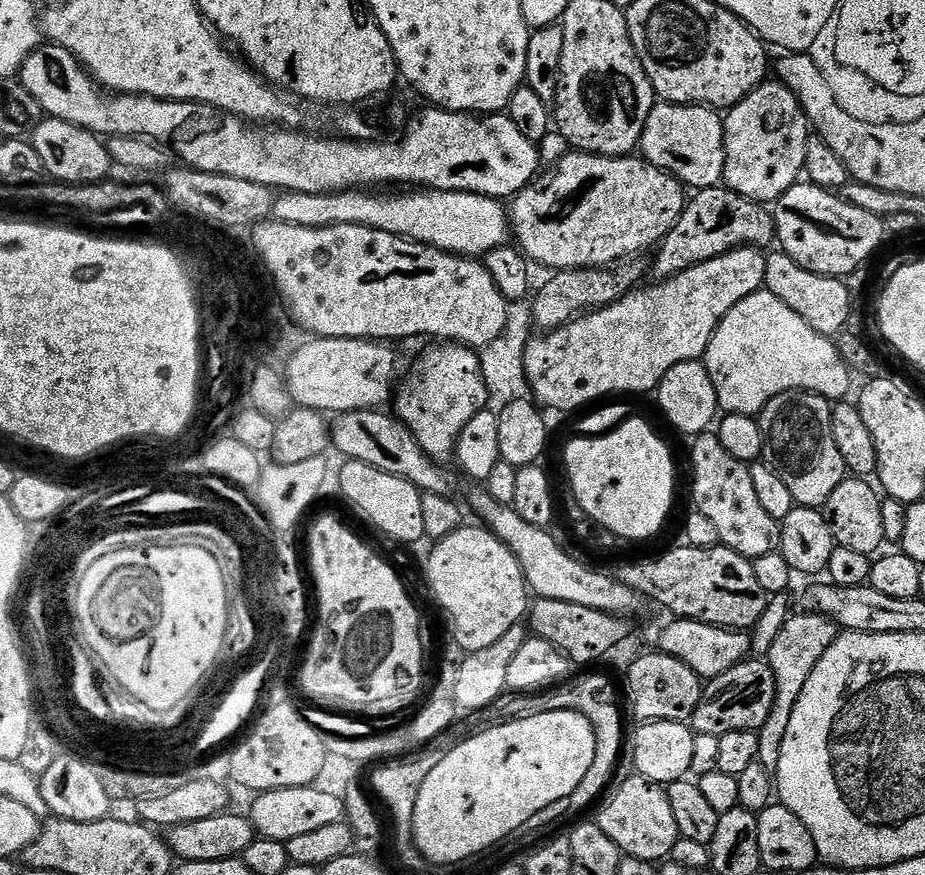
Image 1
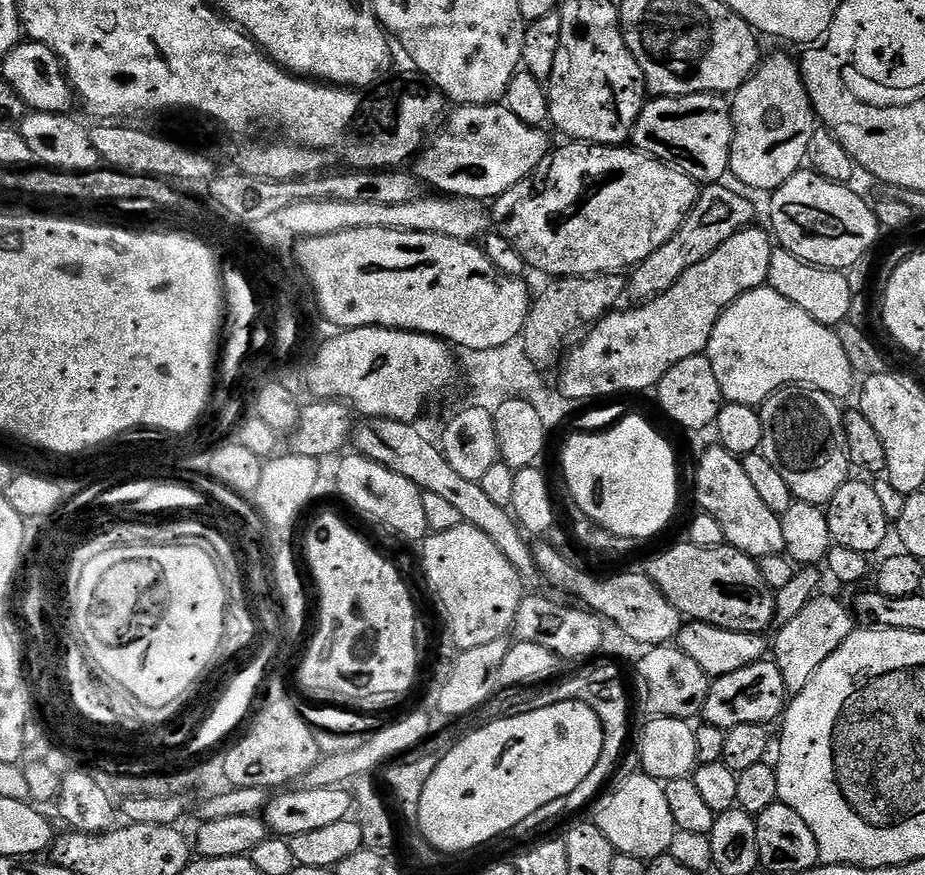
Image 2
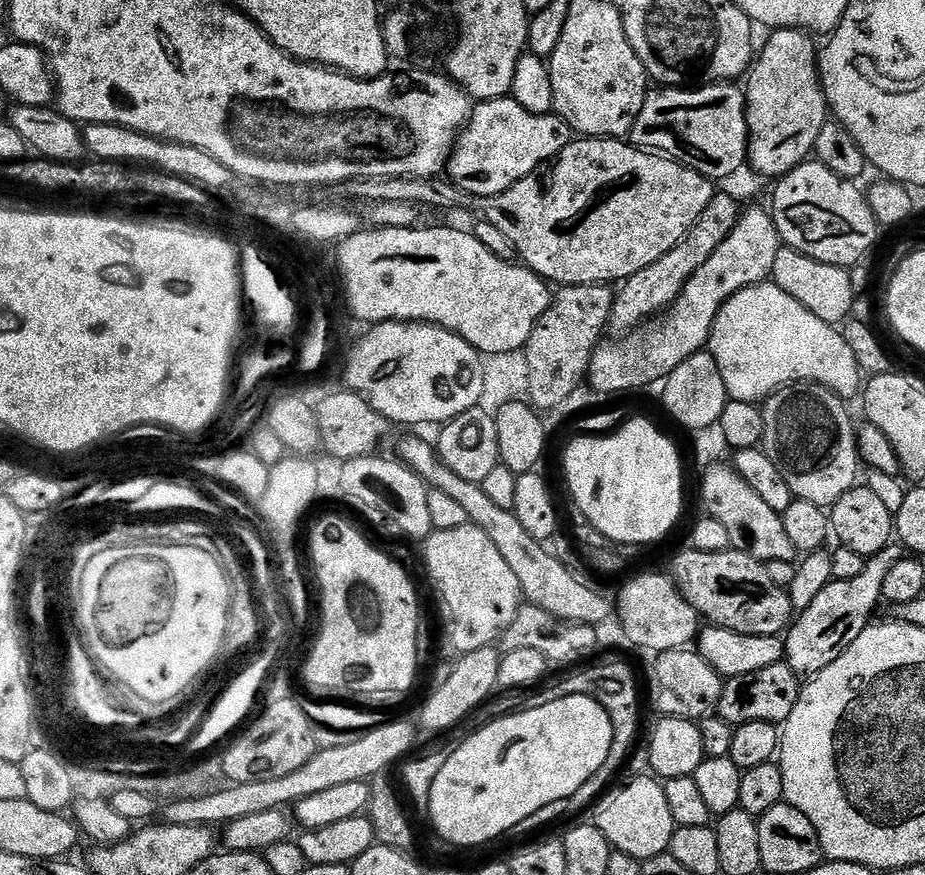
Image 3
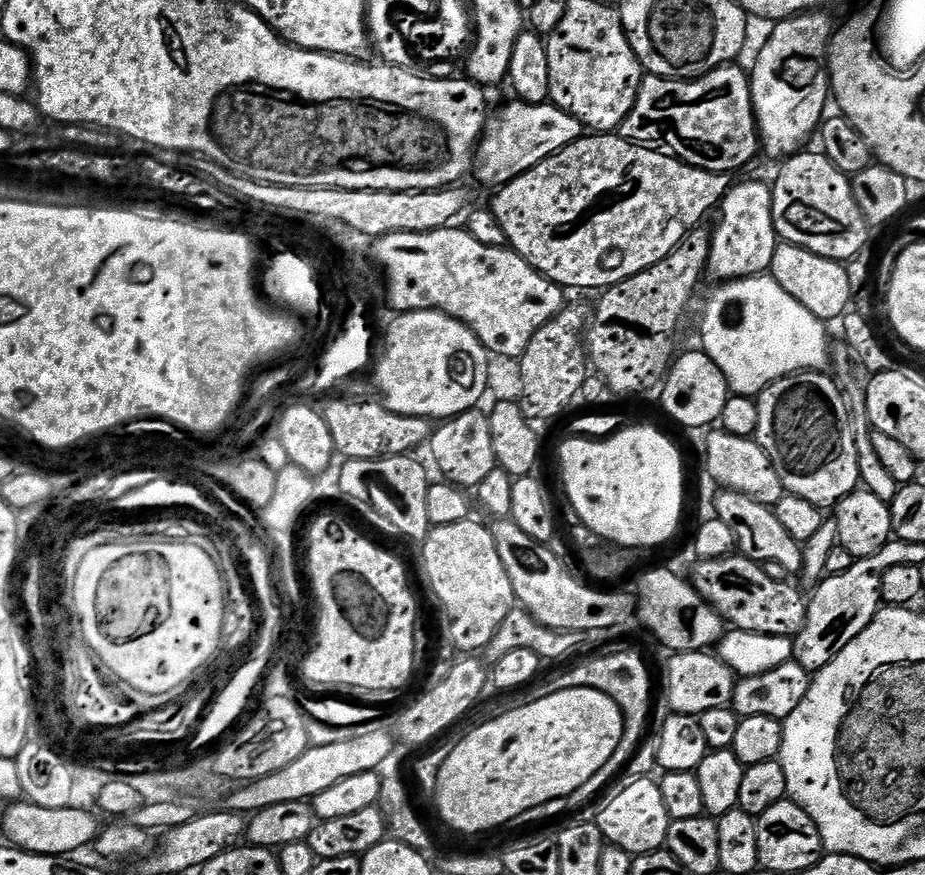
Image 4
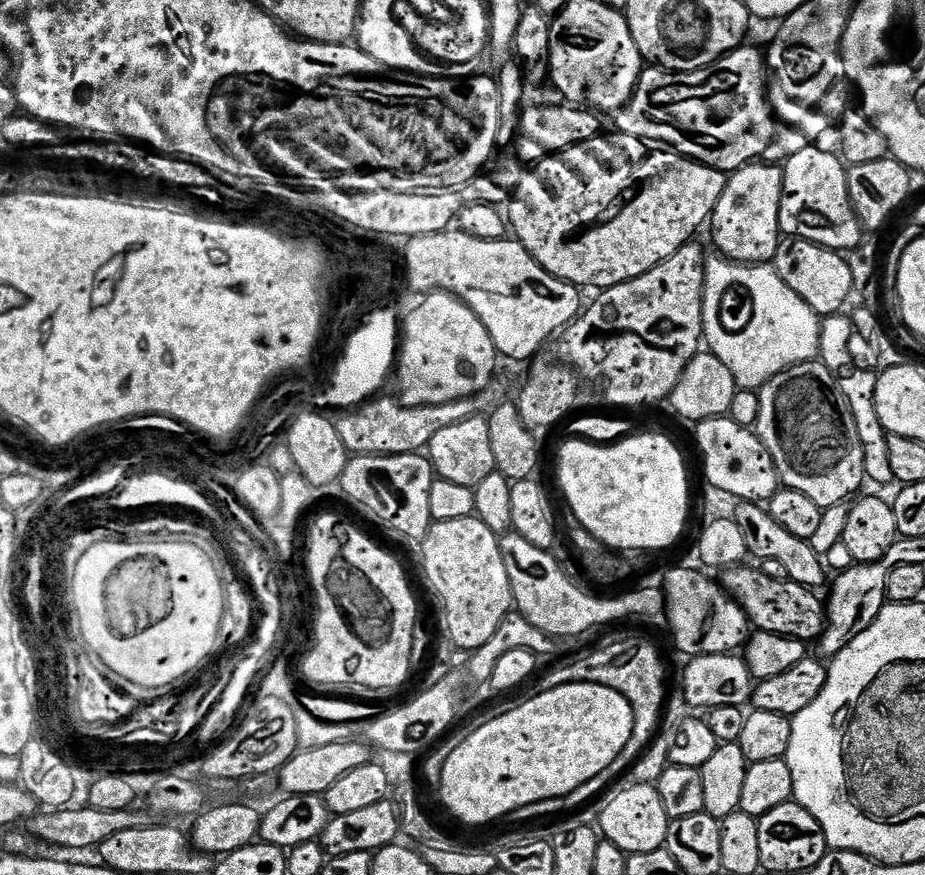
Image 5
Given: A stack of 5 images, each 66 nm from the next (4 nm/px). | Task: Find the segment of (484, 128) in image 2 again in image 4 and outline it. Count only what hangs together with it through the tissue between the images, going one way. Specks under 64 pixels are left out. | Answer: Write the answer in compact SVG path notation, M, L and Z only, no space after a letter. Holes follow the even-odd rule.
M519 98L513 101L513 104L506 105L497 116L495 113L489 119L488 127L480 137L474 157L474 176L484 184L508 184L586 135L583 122L556 104L525 104Z

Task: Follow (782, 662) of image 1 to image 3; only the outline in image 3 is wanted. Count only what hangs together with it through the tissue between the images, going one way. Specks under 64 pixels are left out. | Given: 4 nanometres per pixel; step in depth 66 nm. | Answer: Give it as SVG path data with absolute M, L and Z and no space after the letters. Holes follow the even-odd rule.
M889 546L878 555L871 557L865 563L862 574L854 574L852 580L833 580L826 586L826 590L818 593L818 598L806 606L804 612L799 613L793 620L783 637L784 660L794 670L794 674L801 678L817 676L830 662L838 662L844 651L873 623L876 607L882 604L882 582L886 580L886 573L894 562L905 559L903 547Z

